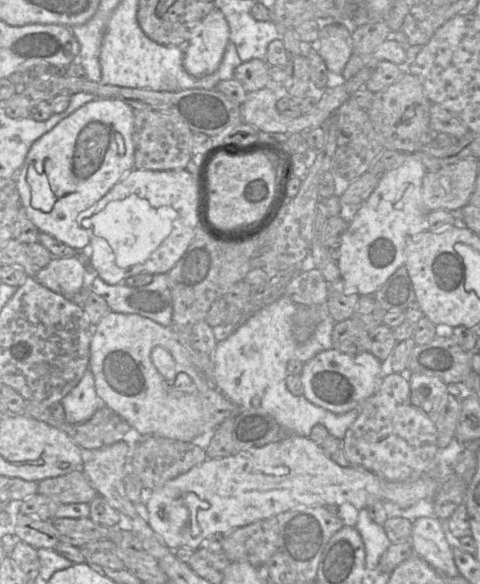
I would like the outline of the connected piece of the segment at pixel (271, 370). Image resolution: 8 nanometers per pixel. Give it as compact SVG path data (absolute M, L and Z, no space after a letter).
M283 295L251 314L231 334L220 335L212 354L212 385L240 410L251 409L269 415L284 431L309 437L312 428L322 424L330 435L343 440L348 427L360 414L361 407L335 414L311 403L303 395L294 396L286 386L287 363L290 359L306 363L318 353L333 349L331 335L336 322L330 315L317 324L305 343L299 344L295 340L292 330L298 308L299 305Z

